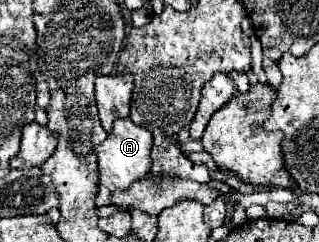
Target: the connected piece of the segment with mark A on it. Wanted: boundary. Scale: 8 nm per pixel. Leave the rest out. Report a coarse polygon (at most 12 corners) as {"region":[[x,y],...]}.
{"region":[[118,118],[96,148],[96,206],[150,170],[152,134]]}

